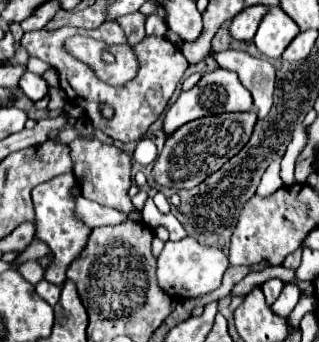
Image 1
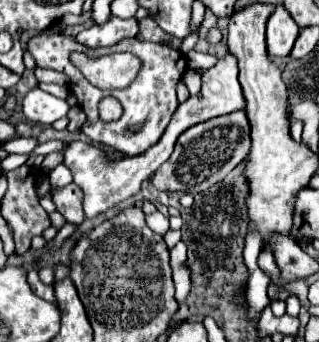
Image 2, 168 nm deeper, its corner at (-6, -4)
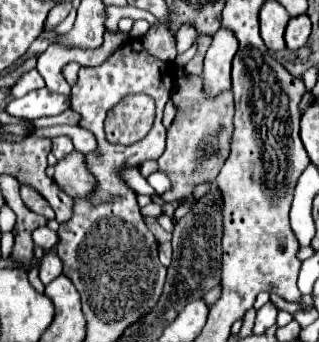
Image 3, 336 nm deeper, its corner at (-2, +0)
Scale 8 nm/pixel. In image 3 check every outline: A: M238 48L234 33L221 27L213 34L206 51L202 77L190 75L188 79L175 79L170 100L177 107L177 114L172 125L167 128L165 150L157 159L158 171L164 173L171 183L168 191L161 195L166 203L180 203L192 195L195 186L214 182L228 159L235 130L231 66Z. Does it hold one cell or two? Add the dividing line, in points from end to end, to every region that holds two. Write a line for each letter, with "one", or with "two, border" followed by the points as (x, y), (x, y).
A: two, border (201, 77), (202, 92), (206, 96), (214, 97), (223, 91), (230, 91)

